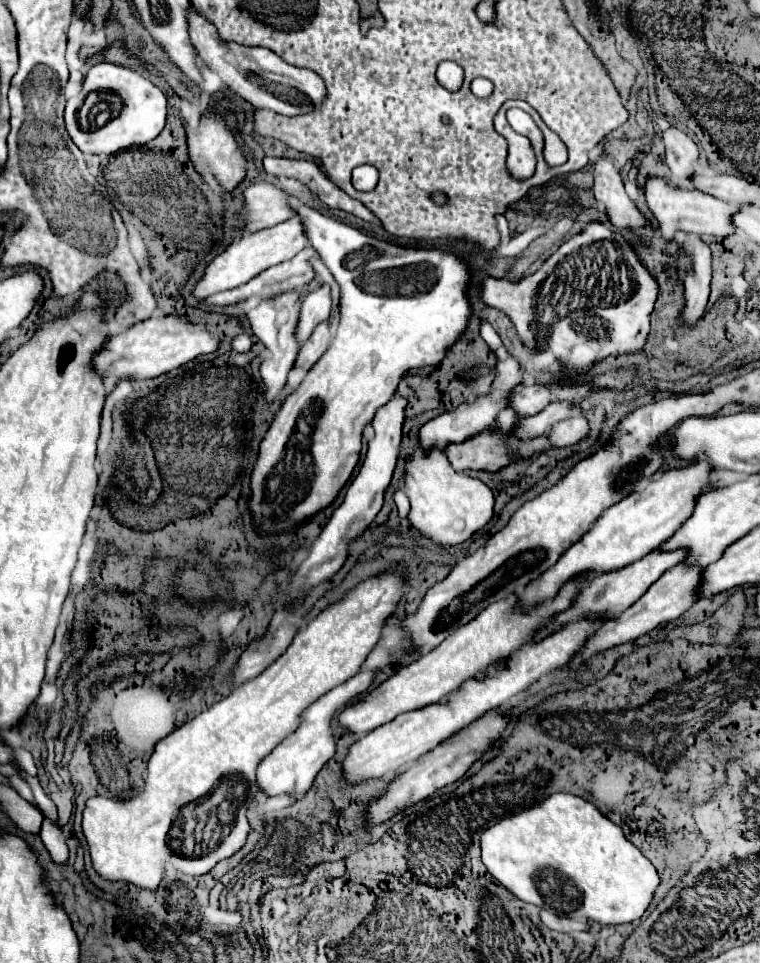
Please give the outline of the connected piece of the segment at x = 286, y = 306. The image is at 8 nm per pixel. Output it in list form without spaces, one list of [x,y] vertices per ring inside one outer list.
[[[296,288],[296,290],[284,292],[284,294],[272,296],[270,300],[260,302],[258,308],[248,310],[248,320],[252,324],[254,334],[264,342],[264,346],[270,352],[270,356],[266,356],[266,360],[260,366],[262,380],[268,388],[266,390],[266,400],[268,402],[272,402],[278,396],[278,392],[282,390],[282,386],[286,384],[286,376],[288,376],[290,368],[294,366],[298,350],[300,350],[300,344],[296,340],[296,324],[298,324],[298,318],[300,318],[300,294],[302,294],[302,288]]]

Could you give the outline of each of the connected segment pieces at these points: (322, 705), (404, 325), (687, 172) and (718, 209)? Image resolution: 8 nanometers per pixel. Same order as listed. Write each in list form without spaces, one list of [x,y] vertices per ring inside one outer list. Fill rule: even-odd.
[[[362,670],[356,676],[352,676],[348,682],[336,686],[330,690],[326,696],[322,696],[318,702],[314,702],[304,716],[302,728],[298,732],[290,734],[266,760],[262,760],[262,766],[258,766],[258,786],[268,794],[268,796],[278,796],[278,794],[288,794],[288,792],[306,792],[316,774],[322,770],[322,766],[336,754],[336,728],[334,728],[334,718],[338,710],[342,710],[352,698],[358,694],[366,692],[376,676],[376,670]]]
[[[298,206],[296,212],[304,222],[312,248],[316,248],[340,286],[340,324],[322,360],[314,364],[302,384],[284,400],[270,430],[260,442],[260,456],[250,478],[250,510],[258,526],[262,526],[262,532],[290,530],[294,524],[334,502],[360,458],[362,428],[374,418],[376,410],[394,396],[398,382],[408,370],[438,366],[446,358],[446,352],[468,330],[472,316],[468,298],[472,268],[454,252],[438,248],[402,248],[322,216],[308,206]],[[370,248],[378,250],[376,258],[366,264],[356,264],[354,260],[358,260],[358,256],[362,258]]]
[[[674,126],[664,132],[666,144],[666,164],[672,172],[672,184],[684,186],[682,182],[690,184],[694,176],[694,162],[698,160],[698,146],[684,134],[678,132]]]
[[[650,178],[646,182],[644,194],[646,194],[648,208],[656,216],[662,236],[666,240],[672,240],[678,230],[694,230],[698,234],[708,234],[714,228],[718,228],[720,236],[728,236],[730,232],[734,232],[734,226],[732,226],[734,208],[714,196],[708,196],[704,192],[678,192],[678,188],[674,188],[668,180],[662,180],[662,178]]]

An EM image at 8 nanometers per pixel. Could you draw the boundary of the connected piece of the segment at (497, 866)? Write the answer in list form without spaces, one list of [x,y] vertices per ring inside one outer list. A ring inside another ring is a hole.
[[[554,794],[534,808],[496,822],[480,842],[488,872],[522,902],[544,908],[536,878],[548,868],[560,870],[582,894],[578,914],[600,924],[626,924],[642,918],[660,884],[656,868],[624,836],[622,828],[574,794]]]

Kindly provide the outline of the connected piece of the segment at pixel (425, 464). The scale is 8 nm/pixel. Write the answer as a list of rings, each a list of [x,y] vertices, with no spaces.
[[[414,446],[406,466],[404,466],[404,484],[406,496],[410,500],[408,520],[430,540],[442,546],[454,546],[468,540],[474,532],[484,528],[494,514],[494,494],[490,488],[464,472],[456,472],[446,454],[438,448],[424,452],[420,446]]]

